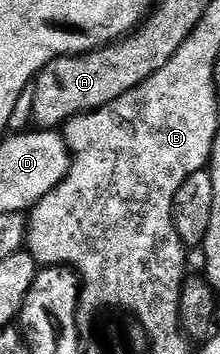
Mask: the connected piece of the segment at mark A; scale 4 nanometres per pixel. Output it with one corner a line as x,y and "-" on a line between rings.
157,17
155,25
147,26
139,41
119,39
119,49
111,44
104,45
99,49
99,57
91,52
87,53
87,61
82,61
78,55
54,57
35,75
29,93
33,97
32,122
40,130
51,131
77,113
89,113
92,109
113,103
113,99
125,95
140,82
161,71
161,67
165,67
165,63
169,63
172,55
179,50
181,43
185,43
198,21
195,17

